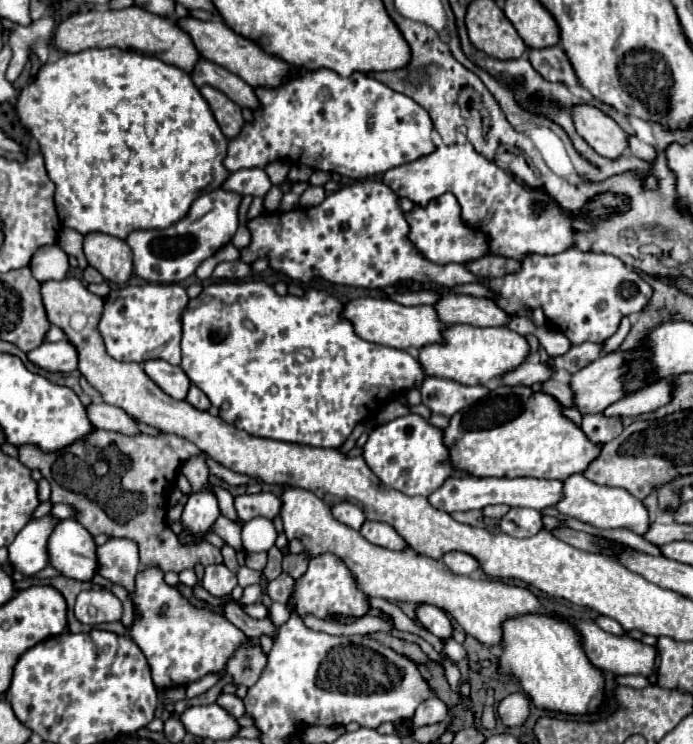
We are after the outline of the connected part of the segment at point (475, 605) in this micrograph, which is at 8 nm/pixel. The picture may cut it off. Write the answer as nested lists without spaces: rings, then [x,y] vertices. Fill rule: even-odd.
[[[286,487],[284,495],[280,497],[282,499],[282,523],[284,523],[284,533],[286,537],[292,541],[292,539],[298,539],[302,545],[304,545],[304,551],[306,555],[312,559],[312,557],[318,557],[318,555],[324,555],[324,553],[332,553],[336,555],[340,561],[346,563],[346,567],[350,569],[358,589],[362,593],[366,593],[368,597],[384,597],[388,601],[412,601],[412,603],[430,603],[446,613],[450,613],[456,623],[466,631],[466,635],[474,637],[476,641],[488,645],[488,647],[494,647],[494,645],[502,645],[504,641],[504,633],[502,633],[502,625],[504,621],[508,619],[514,619],[514,617],[524,617],[524,615],[554,615],[554,611],[546,609],[538,597],[534,593],[530,593],[528,589],[522,589],[522,587],[514,587],[514,585],[504,585],[502,581],[484,581],[484,579],[470,579],[470,577],[462,577],[462,575],[454,575],[454,573],[448,573],[444,563],[442,561],[436,561],[436,559],[430,559],[430,557],[424,557],[420,553],[416,553],[414,549],[406,549],[402,553],[398,551],[386,551],[384,547],[378,547],[378,545],[372,545],[368,543],[358,531],[338,523],[330,509],[326,507],[326,503],[322,499],[318,499],[314,493],[310,491],[304,491],[304,489],[298,489],[298,487]]]

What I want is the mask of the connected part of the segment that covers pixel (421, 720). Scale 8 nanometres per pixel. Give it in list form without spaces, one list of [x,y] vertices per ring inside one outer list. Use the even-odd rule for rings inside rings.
[[[432,695],[430,699],[422,701],[412,717],[412,723],[414,727],[424,727],[424,725],[434,725],[434,723],[440,723],[444,721],[448,715],[448,707],[436,697]]]

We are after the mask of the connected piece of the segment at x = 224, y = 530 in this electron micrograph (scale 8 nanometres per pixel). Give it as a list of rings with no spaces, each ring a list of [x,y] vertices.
[[[218,517],[218,521],[216,521],[216,525],[214,525],[214,533],[216,535],[220,535],[234,551],[242,551],[244,547],[242,547],[242,537],[240,537],[240,533],[242,533],[242,527],[236,523],[236,521],[232,521],[232,519],[228,519],[228,517]]]

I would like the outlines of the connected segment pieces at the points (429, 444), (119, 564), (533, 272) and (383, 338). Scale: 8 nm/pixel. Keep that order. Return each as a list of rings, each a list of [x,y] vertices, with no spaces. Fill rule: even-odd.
[[[408,413],[390,423],[376,427],[364,445],[362,457],[372,473],[386,485],[406,493],[406,495],[424,495],[434,493],[450,475],[456,471],[448,463],[448,451],[442,443],[442,429],[436,429],[426,423],[424,417]]]
[[[108,539],[102,547],[96,549],[98,557],[98,575],[104,579],[122,585],[126,591],[134,593],[138,563],[138,547],[130,539]]]
[[[574,247],[558,253],[558,255],[528,255],[522,261],[520,271],[516,273],[508,273],[504,277],[494,277],[488,281],[488,289],[494,291],[492,301],[506,313],[506,315],[518,315],[520,311],[528,311],[528,309],[536,309],[542,307],[546,321],[552,329],[558,329],[560,333],[564,333],[572,345],[578,343],[602,343],[604,339],[612,337],[618,327],[620,321],[632,313],[640,313],[650,297],[652,297],[652,287],[640,279],[640,275],[636,271],[630,271],[620,259],[616,259],[614,255],[604,255],[604,253],[582,253]]]
[[[360,297],[352,299],[344,305],[342,319],[350,321],[354,325],[354,333],[366,341],[380,343],[394,349],[410,349],[410,347],[424,347],[436,341],[442,341],[442,329],[444,325],[436,317],[434,307],[420,305],[420,307],[404,307],[392,299],[374,299],[374,297]]]

